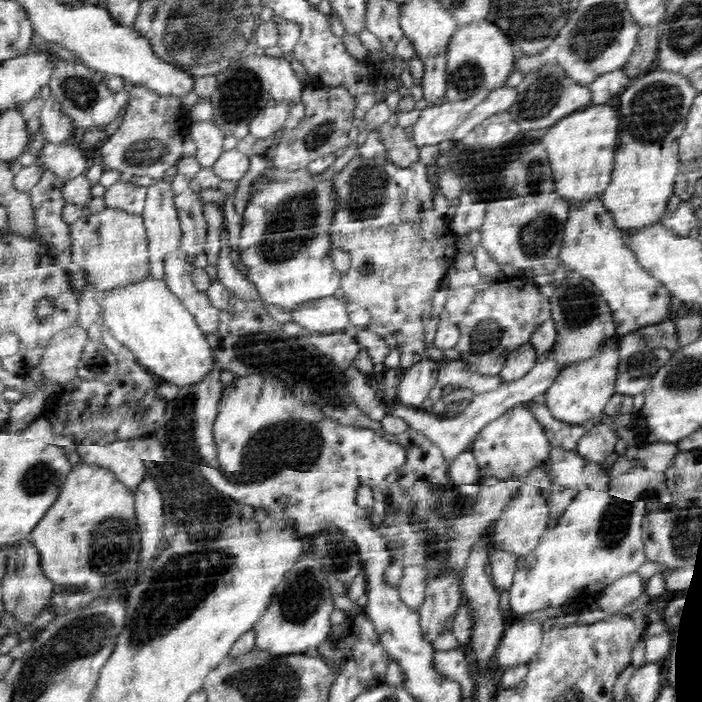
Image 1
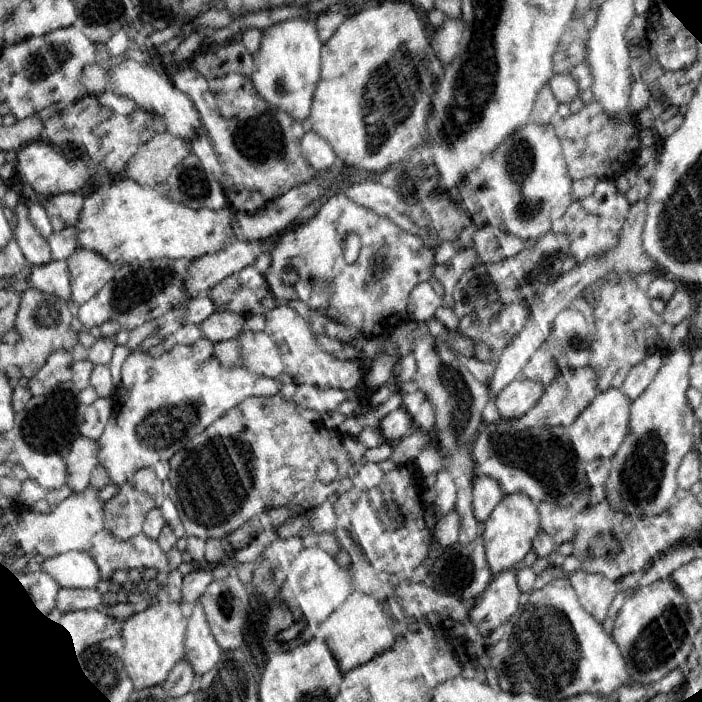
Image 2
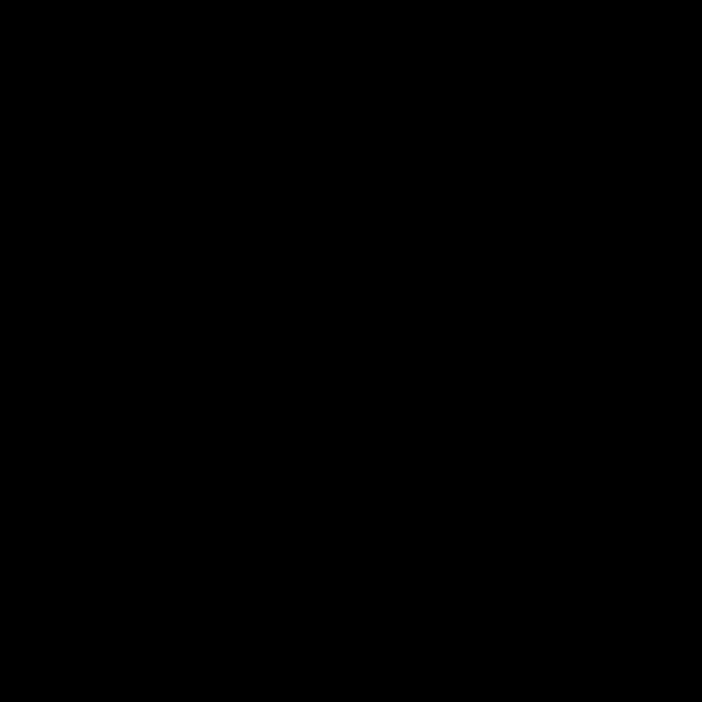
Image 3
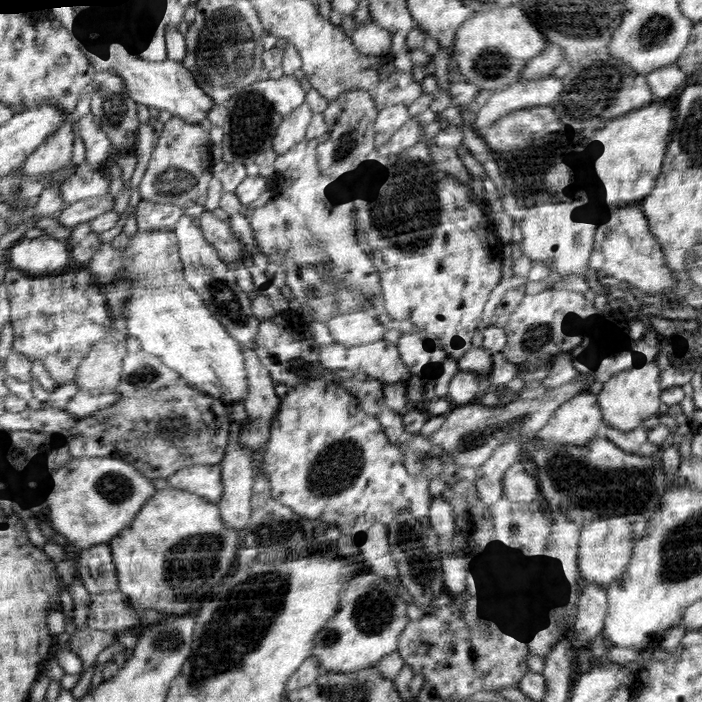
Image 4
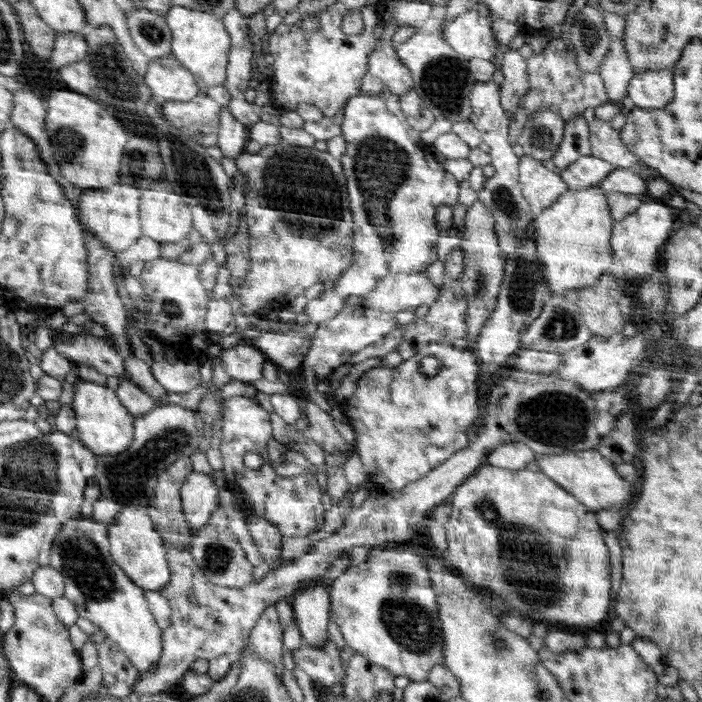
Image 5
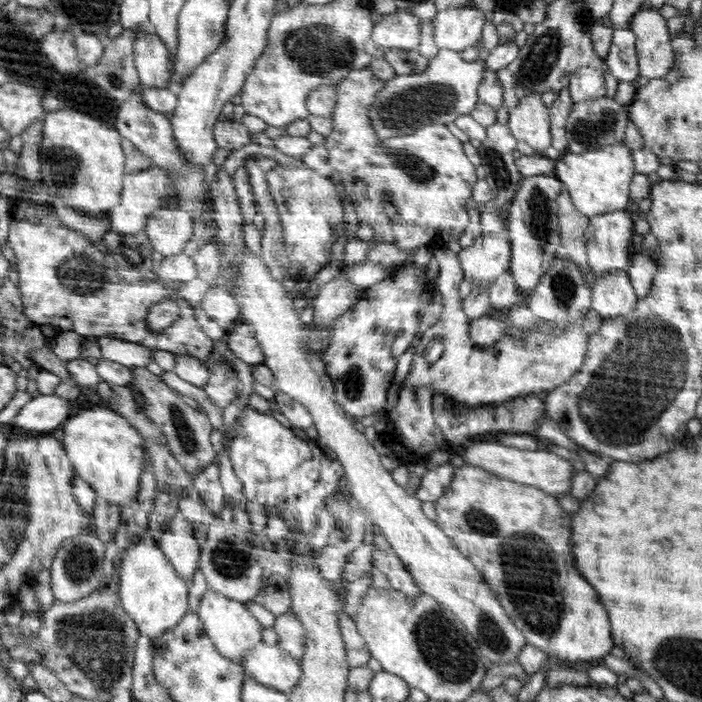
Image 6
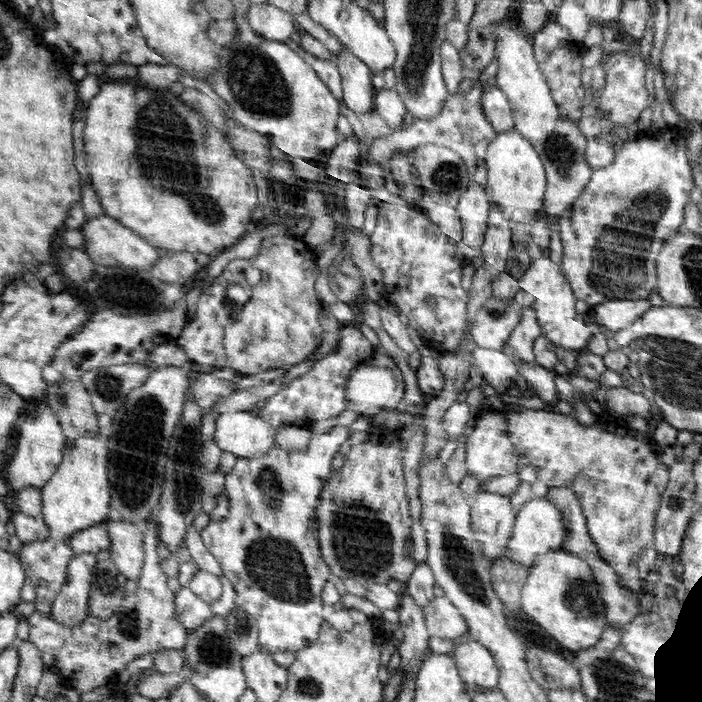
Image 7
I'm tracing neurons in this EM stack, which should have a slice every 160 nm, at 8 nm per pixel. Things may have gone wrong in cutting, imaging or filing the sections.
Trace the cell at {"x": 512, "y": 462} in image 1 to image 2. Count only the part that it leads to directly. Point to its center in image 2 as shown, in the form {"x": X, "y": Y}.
{"x": 487, "y": 494}

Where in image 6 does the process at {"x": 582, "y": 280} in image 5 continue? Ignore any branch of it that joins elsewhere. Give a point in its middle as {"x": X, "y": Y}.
{"x": 600, "y": 182}

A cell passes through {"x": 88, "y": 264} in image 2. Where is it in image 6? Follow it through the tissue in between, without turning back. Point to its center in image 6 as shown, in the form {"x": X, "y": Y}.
{"x": 531, "y": 122}

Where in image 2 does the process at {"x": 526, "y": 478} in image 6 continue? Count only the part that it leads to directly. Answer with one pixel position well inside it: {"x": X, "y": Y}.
{"x": 287, "y": 66}

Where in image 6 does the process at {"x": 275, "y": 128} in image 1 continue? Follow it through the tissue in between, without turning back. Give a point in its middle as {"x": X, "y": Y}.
{"x": 399, "y": 31}

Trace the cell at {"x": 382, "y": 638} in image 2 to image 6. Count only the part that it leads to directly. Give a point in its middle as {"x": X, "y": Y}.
{"x": 142, "y": 192}

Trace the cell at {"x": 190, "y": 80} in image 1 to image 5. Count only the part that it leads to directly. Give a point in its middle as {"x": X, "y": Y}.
{"x": 471, "y": 35}

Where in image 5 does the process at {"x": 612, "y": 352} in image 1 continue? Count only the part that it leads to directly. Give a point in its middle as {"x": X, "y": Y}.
{"x": 104, "y": 424}

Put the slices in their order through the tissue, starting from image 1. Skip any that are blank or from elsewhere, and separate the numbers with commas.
1, 4, 2, 5, 7, 6

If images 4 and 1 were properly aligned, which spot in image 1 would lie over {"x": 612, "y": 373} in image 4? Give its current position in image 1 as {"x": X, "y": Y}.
{"x": 562, "y": 375}

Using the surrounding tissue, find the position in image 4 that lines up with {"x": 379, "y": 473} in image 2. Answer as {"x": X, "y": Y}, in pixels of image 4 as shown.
{"x": 500, "y": 342}

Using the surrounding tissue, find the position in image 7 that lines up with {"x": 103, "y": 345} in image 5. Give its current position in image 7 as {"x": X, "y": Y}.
{"x": 568, "y": 395}

